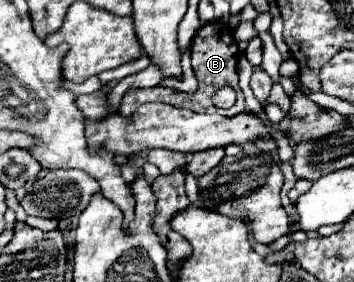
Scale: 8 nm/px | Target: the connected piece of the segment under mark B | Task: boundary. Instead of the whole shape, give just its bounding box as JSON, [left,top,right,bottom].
[119,21,246,117]

